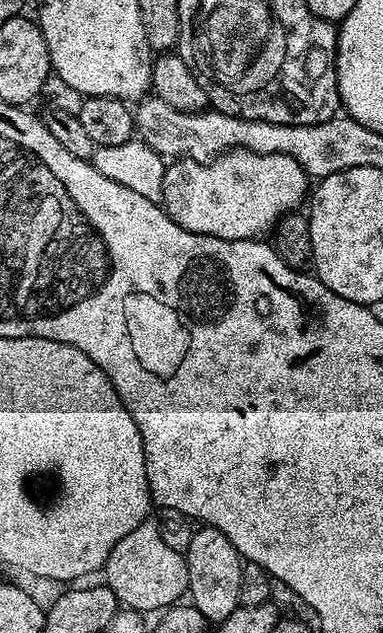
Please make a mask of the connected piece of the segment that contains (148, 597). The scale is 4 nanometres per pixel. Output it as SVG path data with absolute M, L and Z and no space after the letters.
M155 518L144 520L129 535L115 544L104 564L102 576L108 589L114 591L117 602L127 610L139 613L162 611L177 604L189 587L187 556L164 541Z

